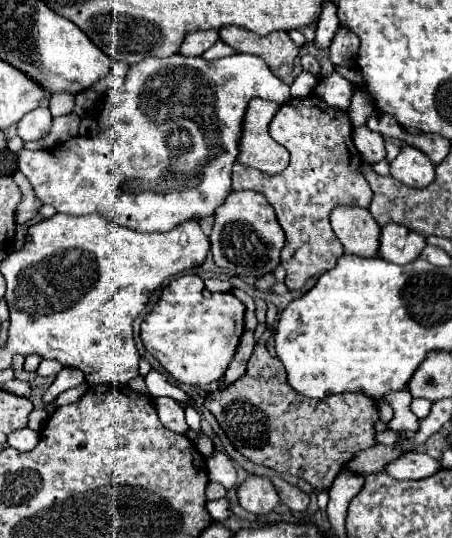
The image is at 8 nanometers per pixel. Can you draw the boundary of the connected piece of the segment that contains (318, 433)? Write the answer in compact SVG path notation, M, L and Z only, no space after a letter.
M267 336L259 338L255 352L247 364L247 374L243 374L233 384L211 392L205 400L205 408L217 418L219 426L225 430L233 446L251 462L273 468L279 474L291 474L297 478L309 478L309 484L317 490L327 490L335 476L353 460L357 452L375 442L375 422L379 420L379 408L373 398L365 394L337 394L325 400L309 400L299 392L289 388L285 368L281 360L267 352Z

